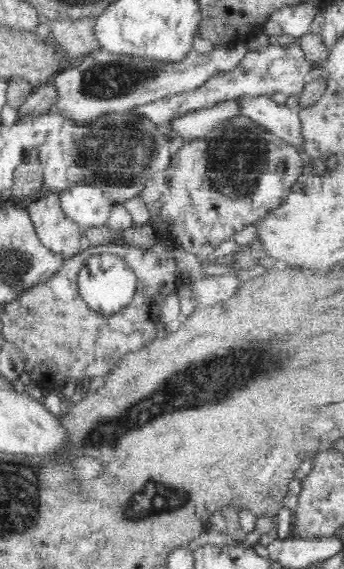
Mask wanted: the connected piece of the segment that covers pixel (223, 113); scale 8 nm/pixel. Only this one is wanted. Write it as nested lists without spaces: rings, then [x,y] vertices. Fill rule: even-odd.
[[[236,100],[227,101],[227,103],[215,105],[211,109],[201,109],[201,111],[183,115],[167,125],[165,130],[169,129],[171,136],[175,136],[178,145],[181,146],[187,141],[205,137],[214,126],[221,124],[223,120],[229,119],[231,116],[237,115],[239,113]]]

